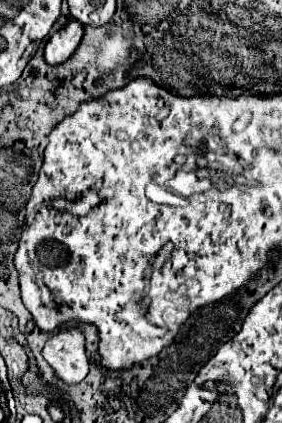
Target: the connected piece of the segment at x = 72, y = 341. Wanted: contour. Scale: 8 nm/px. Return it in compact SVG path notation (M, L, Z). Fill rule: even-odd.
M79 330L53 334L43 348L43 358L53 368L55 376L65 384L77 384L89 372L85 336Z

